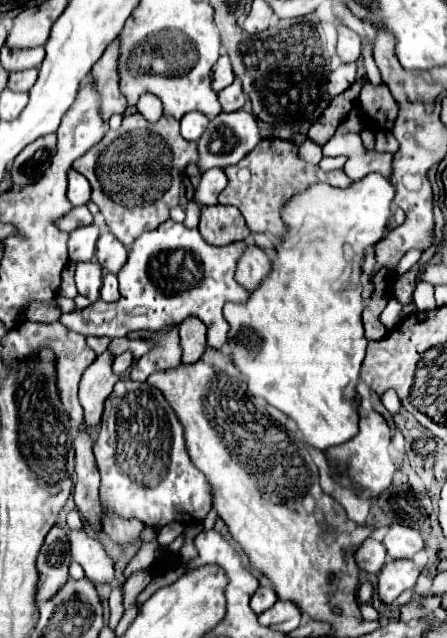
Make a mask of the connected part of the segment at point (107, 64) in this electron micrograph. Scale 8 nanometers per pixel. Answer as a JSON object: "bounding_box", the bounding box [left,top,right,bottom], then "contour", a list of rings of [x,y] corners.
{"bounding_box":[91,39,127,121],"contour":[[[115,39],[91,69],[91,77],[99,93],[99,115],[103,121],[109,121],[111,115],[123,113],[127,109],[125,97],[123,93],[119,93],[117,59],[119,55],[117,55],[117,39]]]}

